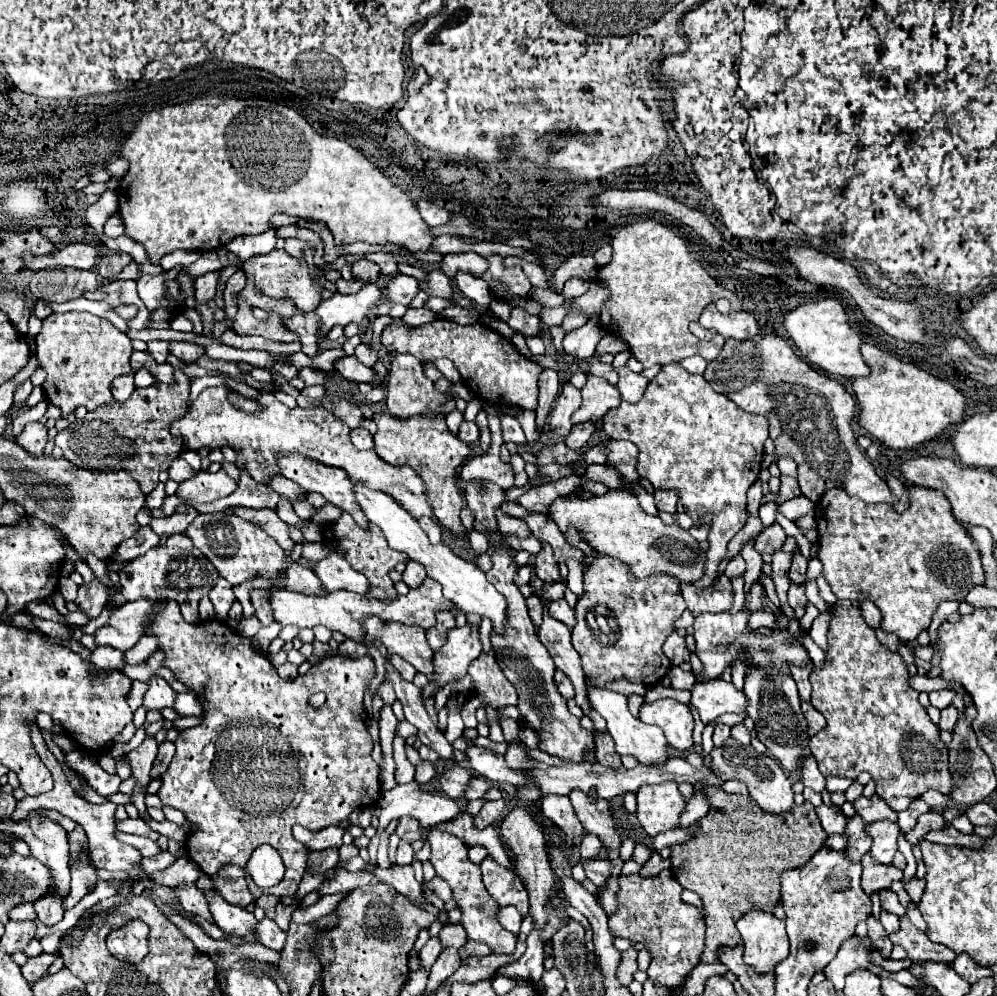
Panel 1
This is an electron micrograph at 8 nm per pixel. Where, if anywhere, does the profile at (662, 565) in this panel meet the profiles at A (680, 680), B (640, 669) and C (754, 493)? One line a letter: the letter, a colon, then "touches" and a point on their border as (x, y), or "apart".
A: apart
B: touches (634, 575)
C: apart

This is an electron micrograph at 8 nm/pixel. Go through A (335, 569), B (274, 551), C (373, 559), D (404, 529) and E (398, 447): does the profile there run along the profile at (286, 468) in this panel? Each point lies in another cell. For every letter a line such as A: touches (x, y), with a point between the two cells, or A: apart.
A: apart
B: apart
C: touches (356, 521)
D: touches (358, 503)
E: apart

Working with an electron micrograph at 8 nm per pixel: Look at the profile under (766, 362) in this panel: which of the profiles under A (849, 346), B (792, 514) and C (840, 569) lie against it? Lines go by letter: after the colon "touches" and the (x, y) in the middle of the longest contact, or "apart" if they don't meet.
A: touches (822, 371)
B: touches (808, 497)
C: touches (853, 496)

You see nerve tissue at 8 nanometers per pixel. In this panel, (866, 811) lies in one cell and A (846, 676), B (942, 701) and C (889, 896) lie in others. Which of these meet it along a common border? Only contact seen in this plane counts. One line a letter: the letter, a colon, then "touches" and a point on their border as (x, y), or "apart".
A: touches (886, 802)
B: apart
C: apart

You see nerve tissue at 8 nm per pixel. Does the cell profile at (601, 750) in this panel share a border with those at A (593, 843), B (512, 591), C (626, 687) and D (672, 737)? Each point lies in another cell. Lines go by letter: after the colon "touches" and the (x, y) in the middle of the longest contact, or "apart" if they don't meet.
A: apart
B: touches (593, 747)
C: apart
D: apart

